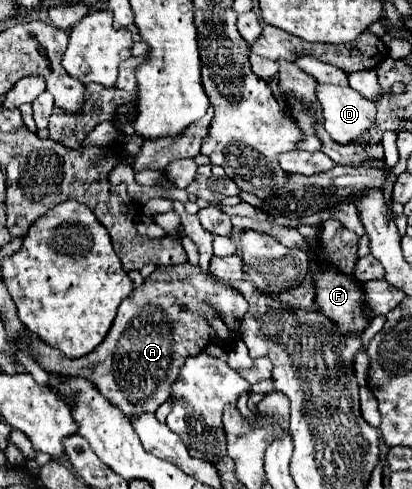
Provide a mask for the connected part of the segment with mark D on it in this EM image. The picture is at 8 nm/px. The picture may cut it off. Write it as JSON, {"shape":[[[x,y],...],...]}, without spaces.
{"shape":[[[316,85],[316,97],[322,105],[324,127],[332,139],[346,145],[356,135],[364,135],[376,115],[376,107],[372,101],[364,99],[350,85]]]}

